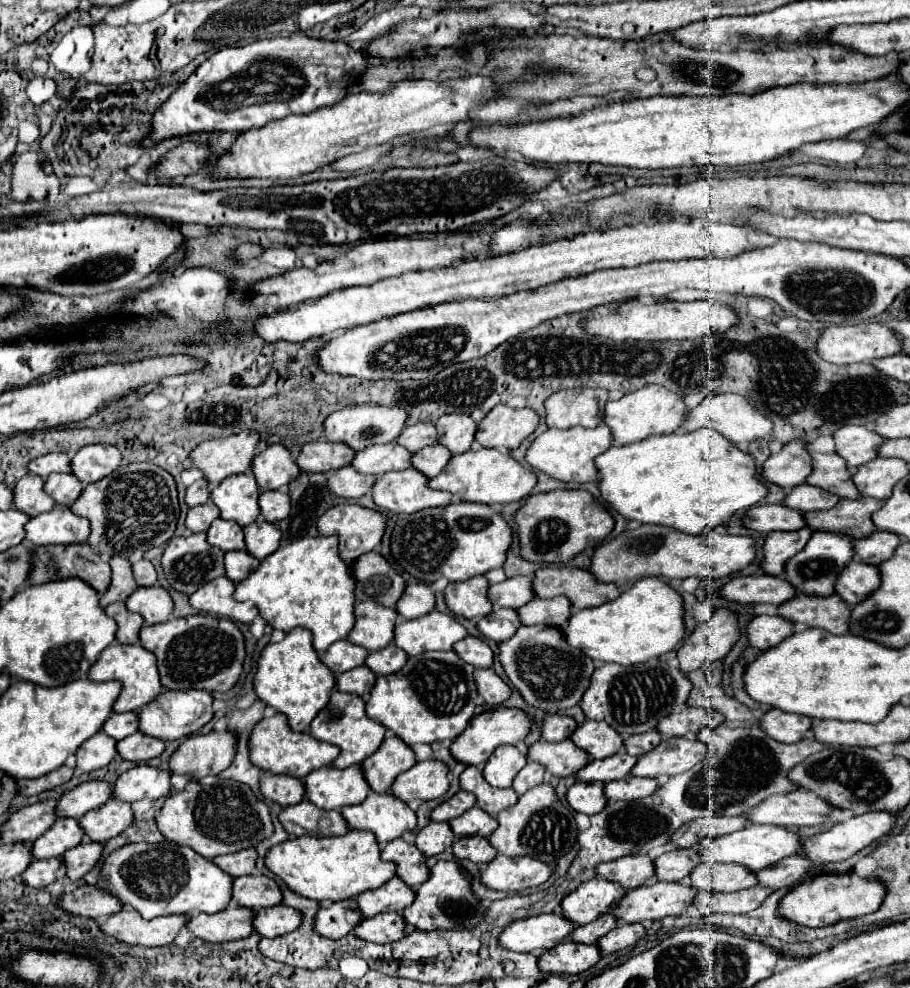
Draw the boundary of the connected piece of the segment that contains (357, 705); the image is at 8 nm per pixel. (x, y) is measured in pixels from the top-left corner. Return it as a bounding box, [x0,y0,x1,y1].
[310,689,384,769]

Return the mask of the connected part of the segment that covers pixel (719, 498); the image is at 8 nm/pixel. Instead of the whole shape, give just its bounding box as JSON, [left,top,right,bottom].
[596,427,768,535]

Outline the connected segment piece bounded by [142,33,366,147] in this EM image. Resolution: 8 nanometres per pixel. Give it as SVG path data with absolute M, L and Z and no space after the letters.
M294 33L290 37L272 37L272 39L260 39L260 41L254 41L254 43L248 43L244 47L222 47L220 51L216 51L214 55L210 55L164 103L162 107L152 115L152 131L148 135L144 135L142 143L146 147L154 147L156 143L160 141L166 141L166 139L172 139L172 137L184 137L184 135L190 135L190 133L198 133L198 131L248 131L248 129L256 129L256 127L264 127L268 121L274 121L274 119L284 119L288 115L302 115L302 113L312 113L316 109L322 109L322 107L328 107L328 105L334 105L336 101L344 99L348 93L350 93L350 87L356 85L356 79L358 75L364 71L366 67L366 59L360 51L354 51L350 49L346 43L332 43L332 41L322 41L322 39L312 39L312 37L306 37L302 33Z

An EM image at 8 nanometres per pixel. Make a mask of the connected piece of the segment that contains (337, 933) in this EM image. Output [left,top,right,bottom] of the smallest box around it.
[316,899,364,939]

